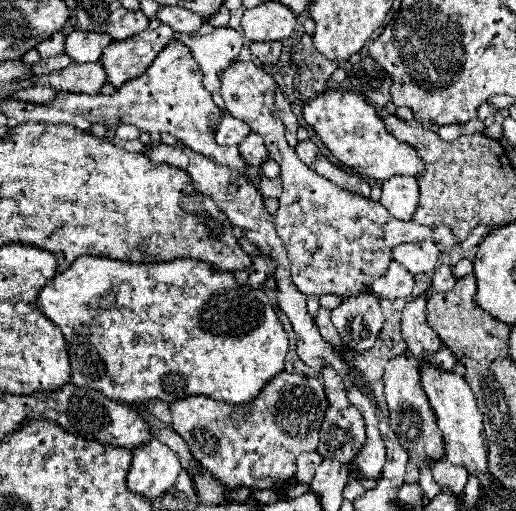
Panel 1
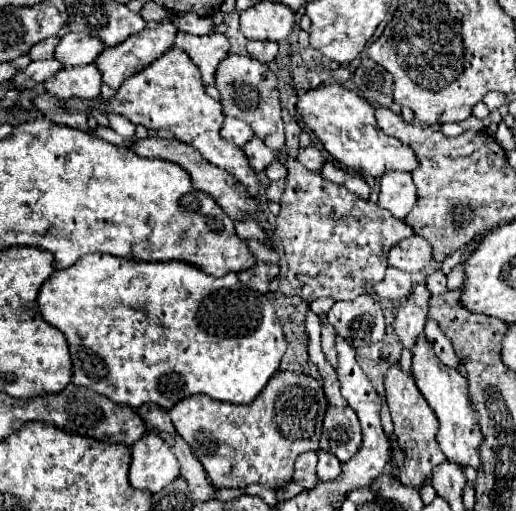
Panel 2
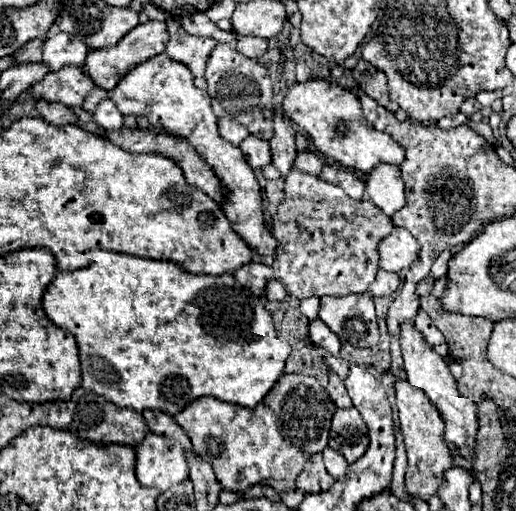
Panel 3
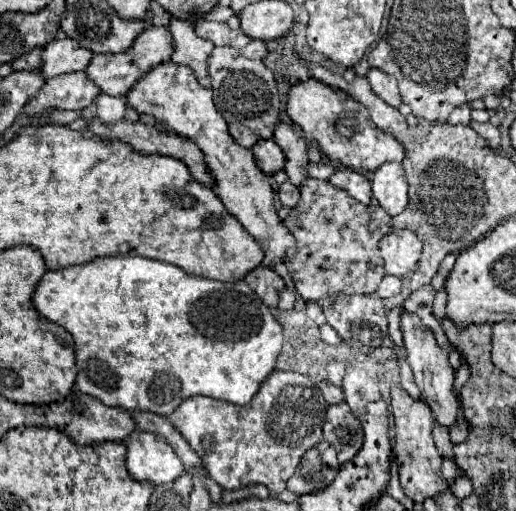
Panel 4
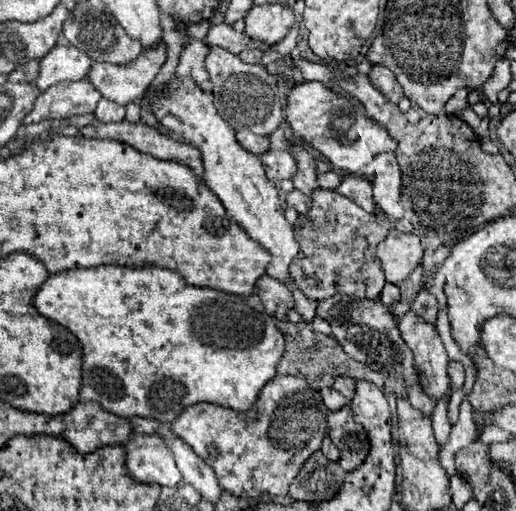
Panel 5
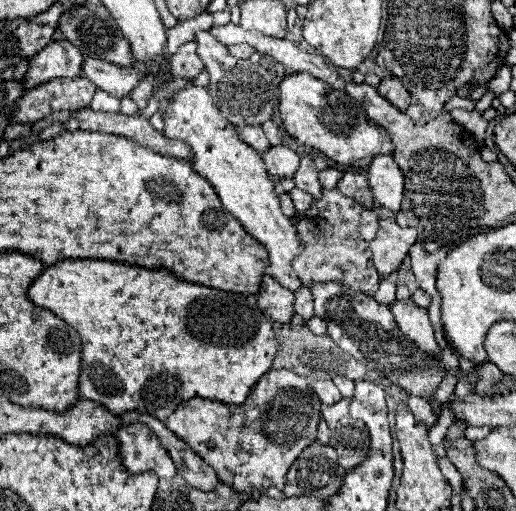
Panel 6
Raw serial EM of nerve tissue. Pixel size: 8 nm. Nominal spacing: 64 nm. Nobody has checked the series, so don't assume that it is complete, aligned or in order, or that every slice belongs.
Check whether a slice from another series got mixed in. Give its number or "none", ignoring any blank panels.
none

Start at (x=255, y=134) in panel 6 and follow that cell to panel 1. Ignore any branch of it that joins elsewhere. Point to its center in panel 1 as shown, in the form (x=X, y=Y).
(x=231, y=132)

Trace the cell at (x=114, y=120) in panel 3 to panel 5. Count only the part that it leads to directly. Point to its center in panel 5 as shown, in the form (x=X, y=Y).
(x=108, y=112)

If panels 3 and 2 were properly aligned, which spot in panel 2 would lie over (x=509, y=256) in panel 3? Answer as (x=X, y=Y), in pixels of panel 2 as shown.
(x=515, y=258)

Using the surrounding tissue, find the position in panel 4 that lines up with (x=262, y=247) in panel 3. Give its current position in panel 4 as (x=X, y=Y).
(x=269, y=249)

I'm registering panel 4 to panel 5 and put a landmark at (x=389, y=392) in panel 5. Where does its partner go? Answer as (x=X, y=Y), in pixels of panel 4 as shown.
(x=385, y=386)

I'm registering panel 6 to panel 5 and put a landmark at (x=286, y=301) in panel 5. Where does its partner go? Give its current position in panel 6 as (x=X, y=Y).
(x=282, y=295)

